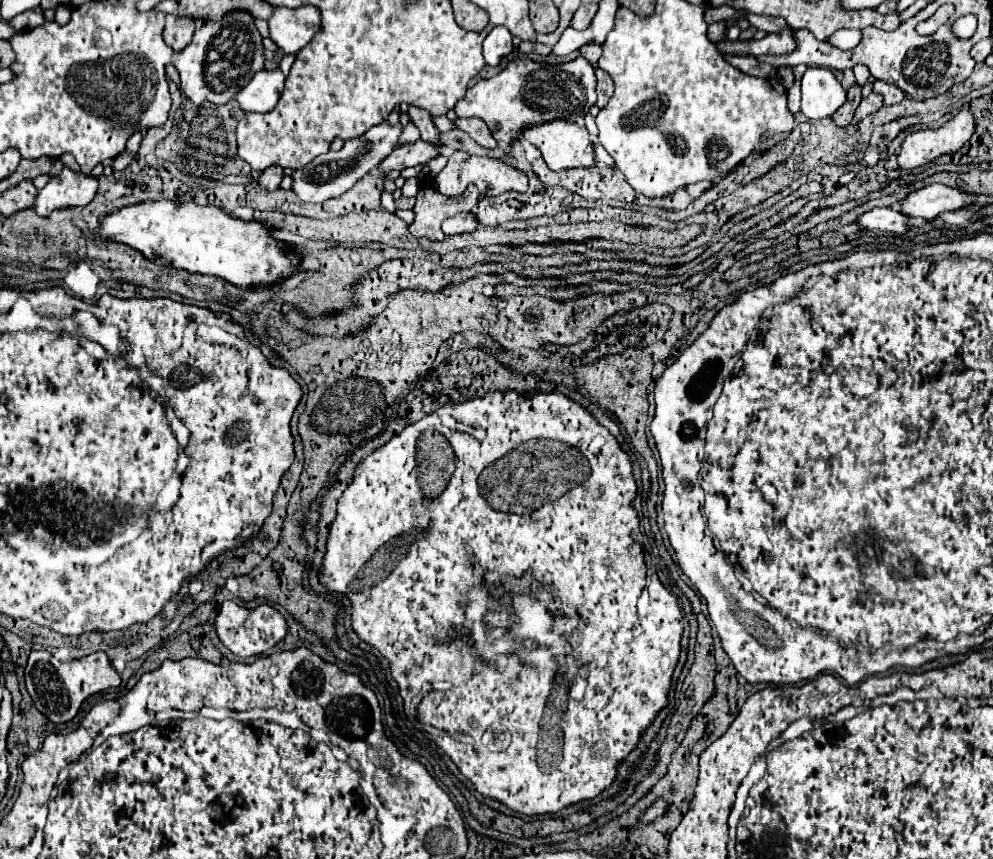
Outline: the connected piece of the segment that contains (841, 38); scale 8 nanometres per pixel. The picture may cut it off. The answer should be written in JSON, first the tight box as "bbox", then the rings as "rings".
{"bbox":[829,29,861,49],"rings":[[[839,29],[829,37],[829,43],[839,49],[851,49],[857,47],[861,39],[861,29]]]}

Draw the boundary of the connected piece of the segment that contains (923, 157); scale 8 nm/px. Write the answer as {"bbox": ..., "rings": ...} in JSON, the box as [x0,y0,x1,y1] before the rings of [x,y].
{"bbox":[897,109,975,169],"rings":[[[961,109],[953,119],[949,119],[939,129],[923,129],[909,133],[901,145],[897,157],[899,167],[915,169],[939,155],[959,151],[975,133],[975,119],[969,109]]]}

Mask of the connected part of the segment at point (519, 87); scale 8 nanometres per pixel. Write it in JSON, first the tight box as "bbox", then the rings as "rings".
{"bbox":[455,57,597,145],"rings":[[[519,57],[513,59],[495,77],[481,79],[473,87],[469,87],[467,99],[461,99],[455,105],[455,113],[459,117],[481,117],[491,129],[493,137],[501,145],[509,145],[527,125],[553,119],[577,121],[585,113],[589,113],[591,105],[597,101],[595,85],[595,69],[585,57],[577,57],[561,65],[535,63],[529,57]]]}

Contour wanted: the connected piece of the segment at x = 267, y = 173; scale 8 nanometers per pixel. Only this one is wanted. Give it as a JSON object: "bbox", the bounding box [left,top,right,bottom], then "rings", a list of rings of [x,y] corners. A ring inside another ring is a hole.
{"bbox":[259,165,283,189],"rings":[[[275,165],[275,167],[269,167],[269,169],[265,169],[263,173],[261,173],[261,177],[259,177],[259,185],[263,187],[263,189],[279,189],[279,185],[281,185],[281,179],[283,179],[283,167],[279,167],[279,165]]]}

